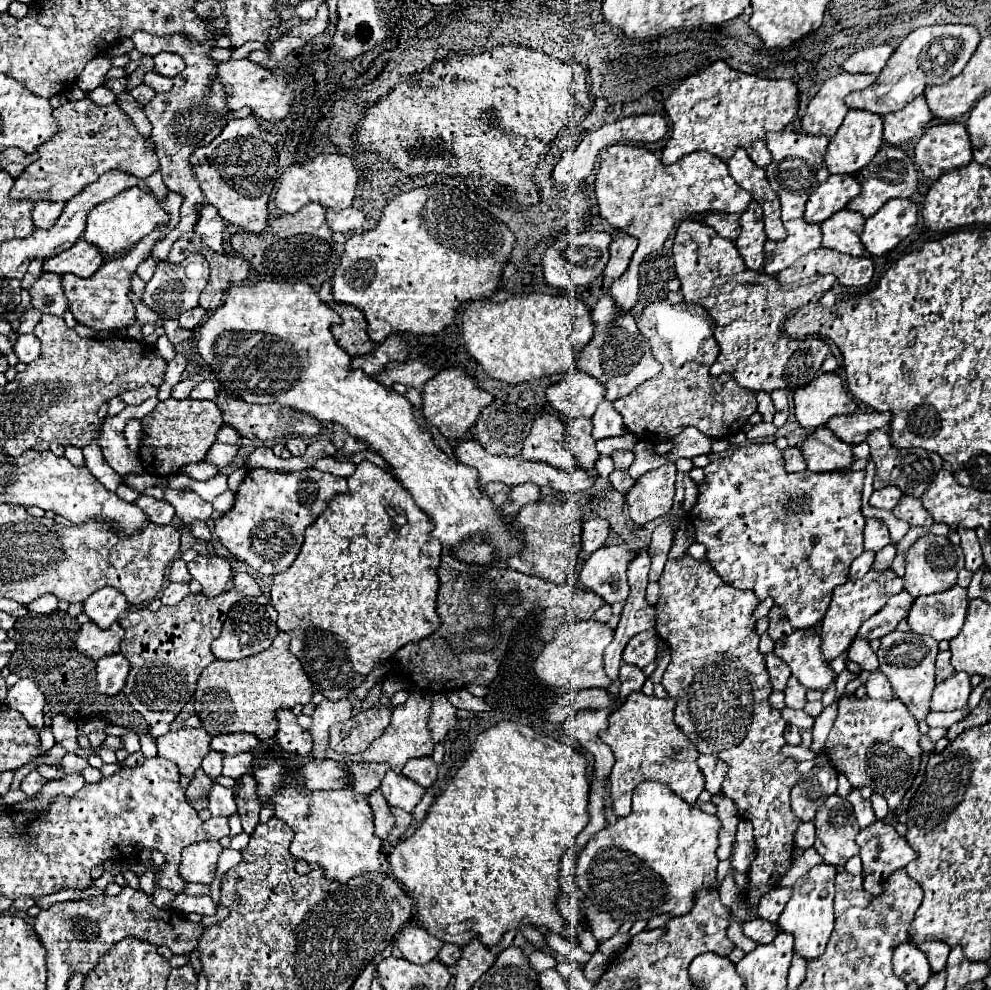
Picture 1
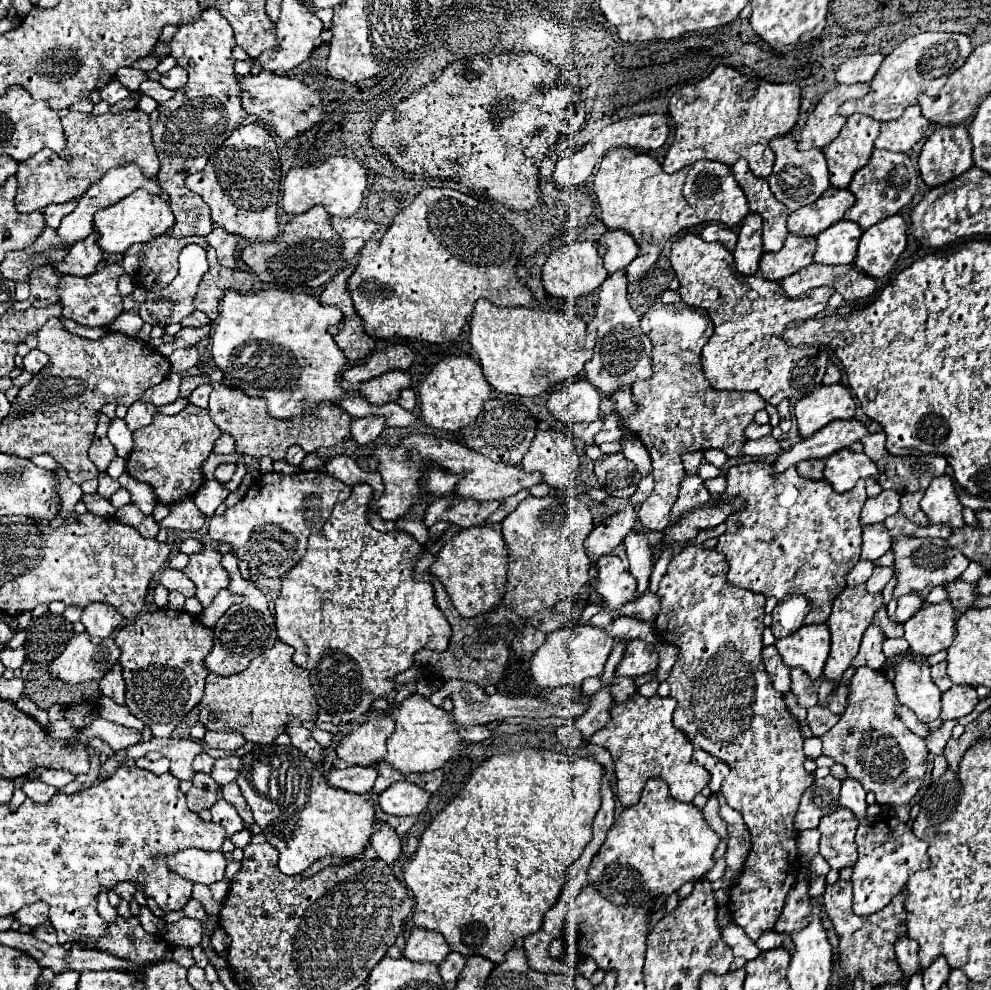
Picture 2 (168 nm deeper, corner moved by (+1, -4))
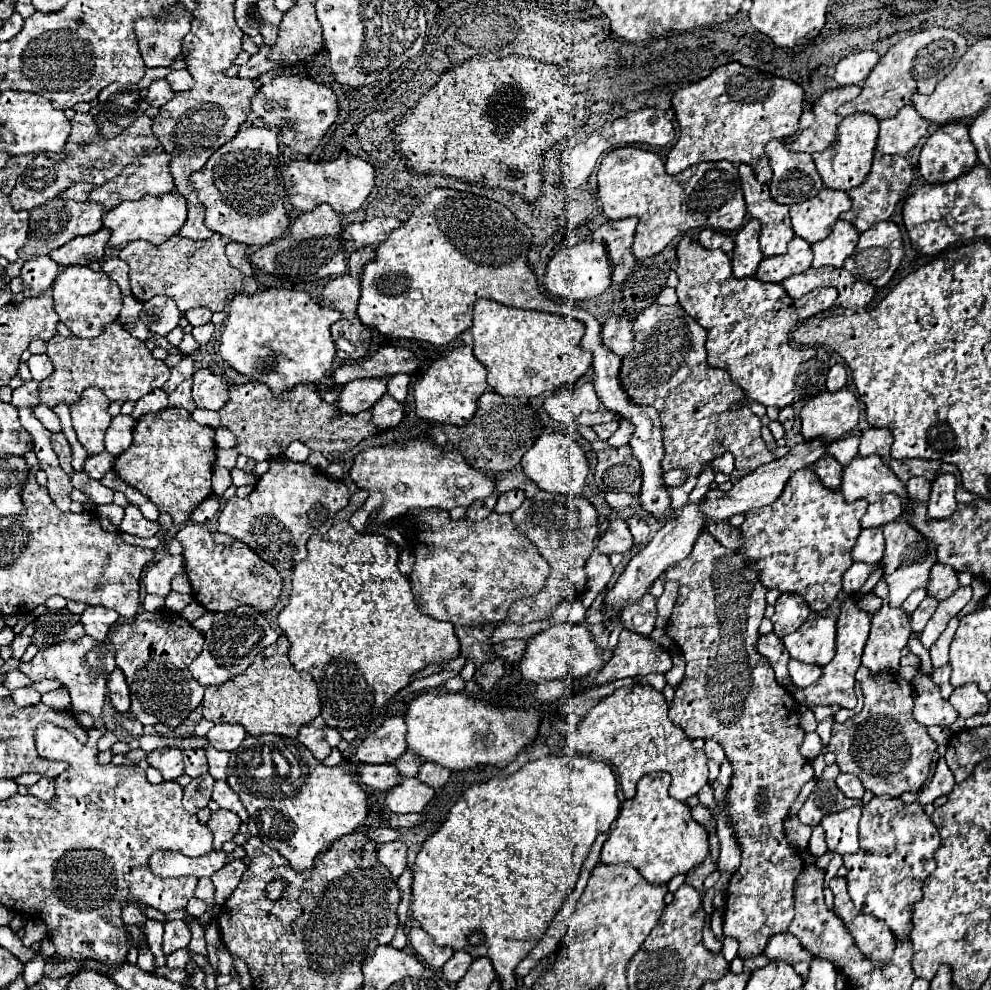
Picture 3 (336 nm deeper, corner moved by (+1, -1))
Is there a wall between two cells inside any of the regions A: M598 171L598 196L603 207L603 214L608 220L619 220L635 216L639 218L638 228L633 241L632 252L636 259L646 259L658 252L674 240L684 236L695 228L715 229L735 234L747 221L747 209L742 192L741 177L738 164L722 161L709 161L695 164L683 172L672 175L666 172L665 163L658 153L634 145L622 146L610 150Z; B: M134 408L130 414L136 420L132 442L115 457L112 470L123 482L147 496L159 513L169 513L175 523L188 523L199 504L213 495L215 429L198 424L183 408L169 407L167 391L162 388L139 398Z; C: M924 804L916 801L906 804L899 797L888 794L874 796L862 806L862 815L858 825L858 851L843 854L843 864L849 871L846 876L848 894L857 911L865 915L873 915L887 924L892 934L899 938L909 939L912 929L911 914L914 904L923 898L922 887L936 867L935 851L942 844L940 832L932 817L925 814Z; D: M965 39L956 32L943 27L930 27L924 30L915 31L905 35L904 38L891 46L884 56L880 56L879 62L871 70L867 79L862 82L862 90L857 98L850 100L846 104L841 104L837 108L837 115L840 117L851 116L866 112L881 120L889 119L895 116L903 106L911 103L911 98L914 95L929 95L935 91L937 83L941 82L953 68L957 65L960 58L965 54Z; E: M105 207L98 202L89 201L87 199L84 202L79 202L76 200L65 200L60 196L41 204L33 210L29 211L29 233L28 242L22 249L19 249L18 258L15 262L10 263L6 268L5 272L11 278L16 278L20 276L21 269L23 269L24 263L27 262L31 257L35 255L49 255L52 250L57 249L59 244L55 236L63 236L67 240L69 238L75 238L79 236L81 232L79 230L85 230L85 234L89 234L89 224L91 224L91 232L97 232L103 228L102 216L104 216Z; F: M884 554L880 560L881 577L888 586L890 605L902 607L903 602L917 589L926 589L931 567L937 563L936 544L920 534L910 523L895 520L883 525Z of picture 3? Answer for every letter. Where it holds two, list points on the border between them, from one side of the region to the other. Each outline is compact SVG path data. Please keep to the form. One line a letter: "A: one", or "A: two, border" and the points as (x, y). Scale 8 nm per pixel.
A: one
B: two, border (168, 407), (144, 413), (136, 420)
C: one
D: one
E: one
F: one

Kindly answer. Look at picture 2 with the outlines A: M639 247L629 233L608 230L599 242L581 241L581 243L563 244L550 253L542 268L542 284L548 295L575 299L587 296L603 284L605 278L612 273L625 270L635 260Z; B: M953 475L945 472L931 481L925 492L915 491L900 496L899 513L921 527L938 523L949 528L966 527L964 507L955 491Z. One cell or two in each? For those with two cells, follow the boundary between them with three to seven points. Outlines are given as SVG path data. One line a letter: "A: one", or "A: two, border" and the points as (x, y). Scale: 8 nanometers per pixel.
A: two, border (599, 242), (605, 247), (603, 265), (608, 274)
B: two, border (924, 492), (920, 498), (919, 505), (930, 523)

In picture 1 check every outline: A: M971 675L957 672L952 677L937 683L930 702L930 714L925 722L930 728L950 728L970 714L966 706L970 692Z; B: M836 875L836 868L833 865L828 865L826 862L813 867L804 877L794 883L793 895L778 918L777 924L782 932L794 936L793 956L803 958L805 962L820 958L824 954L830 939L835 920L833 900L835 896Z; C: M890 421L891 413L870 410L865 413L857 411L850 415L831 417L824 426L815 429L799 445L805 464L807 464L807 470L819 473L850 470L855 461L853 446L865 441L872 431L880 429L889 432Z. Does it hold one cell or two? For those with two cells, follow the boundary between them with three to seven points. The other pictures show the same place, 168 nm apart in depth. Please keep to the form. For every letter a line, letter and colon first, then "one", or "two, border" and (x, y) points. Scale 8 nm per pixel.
A: two, border (965, 707), (949, 711), (931, 712)
B: one
C: two, border (822, 426), (827, 427), (844, 443), (852, 446)

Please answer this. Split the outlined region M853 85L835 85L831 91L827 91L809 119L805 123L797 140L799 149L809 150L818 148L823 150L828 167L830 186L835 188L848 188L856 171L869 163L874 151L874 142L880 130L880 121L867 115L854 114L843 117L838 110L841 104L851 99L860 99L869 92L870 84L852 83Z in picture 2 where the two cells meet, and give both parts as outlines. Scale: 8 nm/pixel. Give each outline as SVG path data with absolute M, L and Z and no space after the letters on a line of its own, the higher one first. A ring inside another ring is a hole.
M852 83L853 85L835 85L831 91L827 91L809 119L805 123L797 140L799 149L809 150L823 147L837 138L842 126L847 121L838 110L841 104L851 99L860 99L869 92L870 84Z
M854 114L846 118L847 121L842 126L841 132L823 147L823 153L828 167L830 186L835 188L848 188L856 171L862 169L869 163L874 151L874 142L880 130L880 121L872 119L867 115Z

